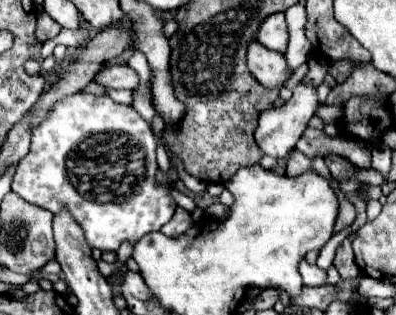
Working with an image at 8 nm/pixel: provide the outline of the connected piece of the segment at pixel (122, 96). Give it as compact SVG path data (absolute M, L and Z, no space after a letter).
M108 89L107 94L115 101L121 104L132 104L133 96L131 90Z

